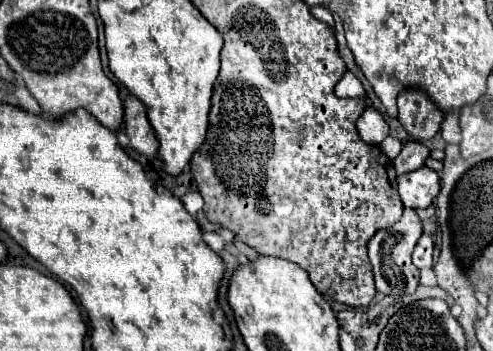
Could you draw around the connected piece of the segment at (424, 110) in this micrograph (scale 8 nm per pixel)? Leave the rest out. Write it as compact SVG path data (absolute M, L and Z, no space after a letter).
M419 89L401 91L397 107L399 107L397 119L413 139L427 141L439 131L443 113L431 103L431 99L427 99L427 95L423 95L423 91Z

